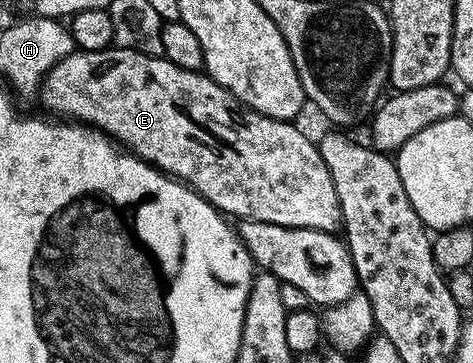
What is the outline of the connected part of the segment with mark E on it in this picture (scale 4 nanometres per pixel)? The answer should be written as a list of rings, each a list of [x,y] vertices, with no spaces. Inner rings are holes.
[[[110,46],[104,51],[80,51],[75,50],[69,57],[65,57],[43,79],[43,88],[37,96],[38,102],[43,102],[43,107],[52,116],[58,117],[63,121],[74,121],[89,127],[94,127],[97,131],[102,131],[108,139],[114,141],[120,148],[126,149],[130,154],[139,156],[145,162],[150,163],[152,167],[170,175],[173,179],[197,192],[203,200],[209,205],[213,205],[224,216],[232,217],[236,215],[236,220],[242,221],[252,219],[253,221],[265,221],[273,225],[285,225],[286,227],[304,227],[305,229],[317,229],[318,231],[334,232],[340,226],[341,216],[339,213],[339,198],[337,189],[331,180],[329,169],[321,157],[318,146],[307,135],[302,135],[295,128],[296,124],[282,119],[270,119],[261,113],[251,110],[250,107],[244,107],[239,100],[225,90],[221,85],[217,85],[203,71],[190,71],[181,69],[173,65],[167,59],[158,55],[146,55],[137,53],[133,49],[124,47]]]

